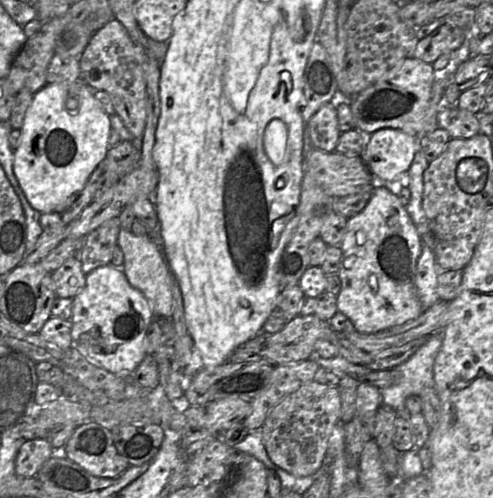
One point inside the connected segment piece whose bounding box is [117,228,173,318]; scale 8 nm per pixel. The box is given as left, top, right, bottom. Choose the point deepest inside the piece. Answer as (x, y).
(145, 267)

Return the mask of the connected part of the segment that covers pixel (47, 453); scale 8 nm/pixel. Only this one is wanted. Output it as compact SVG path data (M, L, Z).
M38 438L25 442L16 456L15 474L32 478L52 456L53 450L47 439Z

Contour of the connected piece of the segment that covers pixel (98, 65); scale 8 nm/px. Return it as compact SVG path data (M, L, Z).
M115 18L90 38L80 59L82 79L94 90L110 94L116 113L134 137L143 136L146 124L145 49L135 43L125 27Z

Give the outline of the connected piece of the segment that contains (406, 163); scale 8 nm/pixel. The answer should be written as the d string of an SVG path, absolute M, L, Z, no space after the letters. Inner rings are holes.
M379 129L367 135L360 156L377 182L391 183L407 175L420 139L399 129Z

